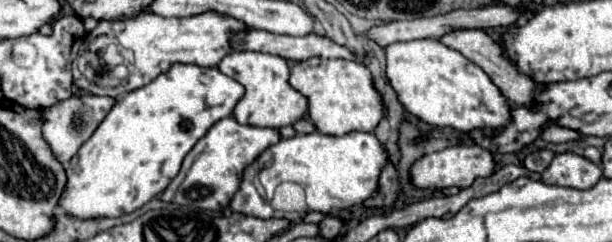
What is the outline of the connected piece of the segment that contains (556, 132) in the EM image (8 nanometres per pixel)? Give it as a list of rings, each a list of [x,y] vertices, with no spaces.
[[[549,123],[549,125],[543,129],[541,139],[543,139],[543,141],[547,141],[547,143],[565,143],[565,141],[579,139],[579,133],[577,133],[577,131],[571,131],[571,129],[557,127],[557,125]]]

